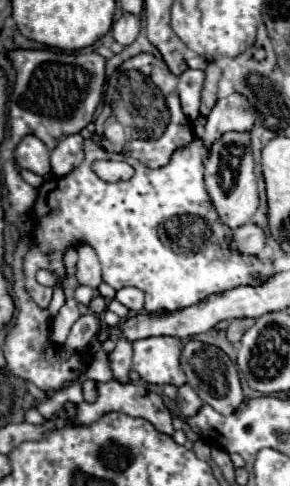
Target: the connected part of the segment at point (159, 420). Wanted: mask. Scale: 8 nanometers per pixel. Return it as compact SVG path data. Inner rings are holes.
M110 380L110 382L98 382L96 384L96 400L94 402L80 402L74 406L76 414L70 418L70 424L74 426L82 426L82 424L92 424L96 422L100 416L108 414L108 412L122 412L128 416L138 416L144 418L148 422L152 422L160 432L172 436L174 434L174 426L172 426L172 412L168 410L168 406L164 404L162 396L152 392L146 384L122 384L118 380Z

